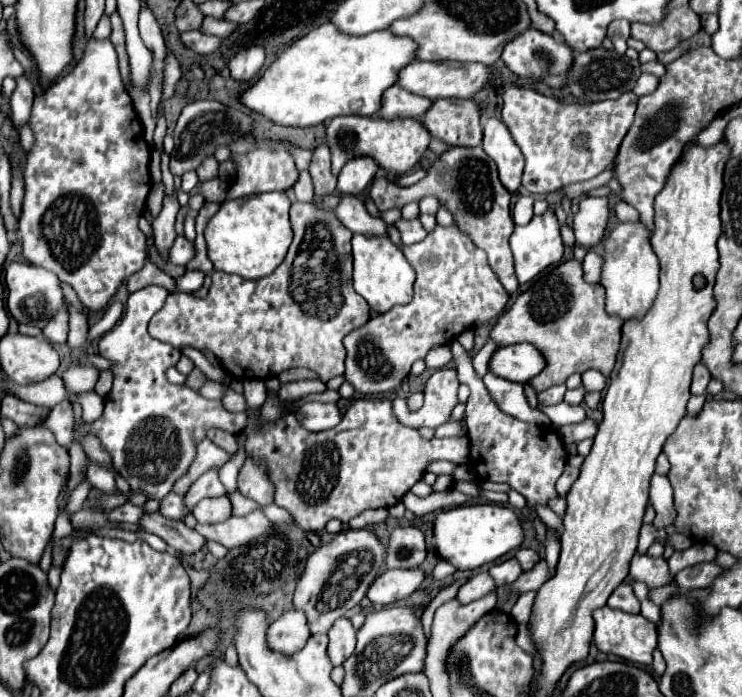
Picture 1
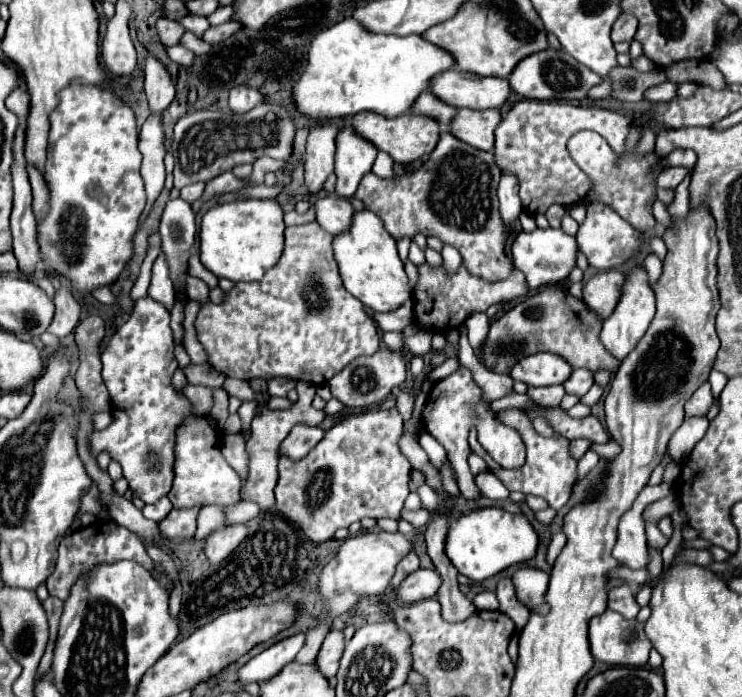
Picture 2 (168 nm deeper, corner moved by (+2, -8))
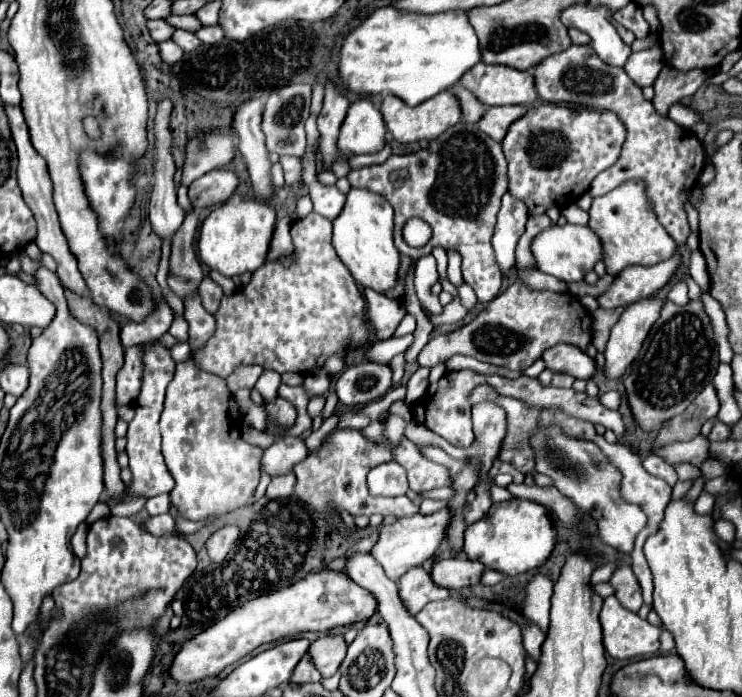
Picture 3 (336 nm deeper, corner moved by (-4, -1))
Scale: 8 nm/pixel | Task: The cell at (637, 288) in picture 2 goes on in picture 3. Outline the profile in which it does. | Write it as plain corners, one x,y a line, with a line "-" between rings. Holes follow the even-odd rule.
657,296
641,298
625,308
619,322
611,328
611,336
605,350
605,374
607,378
619,378
639,354
639,348
649,334
649,328
659,318
663,300

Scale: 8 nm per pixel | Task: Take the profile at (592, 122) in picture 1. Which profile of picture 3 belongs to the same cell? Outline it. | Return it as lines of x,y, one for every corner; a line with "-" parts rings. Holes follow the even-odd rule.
539,104
527,110
523,118
517,118
503,138
503,154
509,164
509,192
525,202
531,214
543,214
547,208
563,208
583,196
593,178
609,168
617,158
621,144
625,142
625,126
619,116
607,110
595,110
585,106
563,106
563,104

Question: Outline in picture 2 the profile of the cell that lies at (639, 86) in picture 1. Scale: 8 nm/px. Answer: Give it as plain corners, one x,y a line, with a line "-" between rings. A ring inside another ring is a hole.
663,83
659,87
653,87
645,93
645,97
649,101
671,101
677,97
677,89
679,89
679,83

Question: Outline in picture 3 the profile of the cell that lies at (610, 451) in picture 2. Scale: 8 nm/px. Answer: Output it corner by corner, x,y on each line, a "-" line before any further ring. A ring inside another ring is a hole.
707,384
701,394
689,404
689,408
675,416
669,426
665,426
659,436
653,440
653,448
665,446
667,442
685,442
695,438
701,432
701,426
705,420
715,418
719,412
719,400
715,394
715,386

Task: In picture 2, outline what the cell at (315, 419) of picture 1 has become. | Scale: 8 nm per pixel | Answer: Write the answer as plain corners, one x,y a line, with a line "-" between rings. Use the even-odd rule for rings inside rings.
297,425
289,435
287,439
281,443
279,447
279,457
289,457
293,461
299,461
303,459
319,441
321,437
325,435
323,429
319,427
307,427
307,425

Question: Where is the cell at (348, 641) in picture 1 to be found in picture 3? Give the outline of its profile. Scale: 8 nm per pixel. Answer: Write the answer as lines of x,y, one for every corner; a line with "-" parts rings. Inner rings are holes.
327,634
309,646
309,656
323,678
331,678
347,652
347,642
341,634

